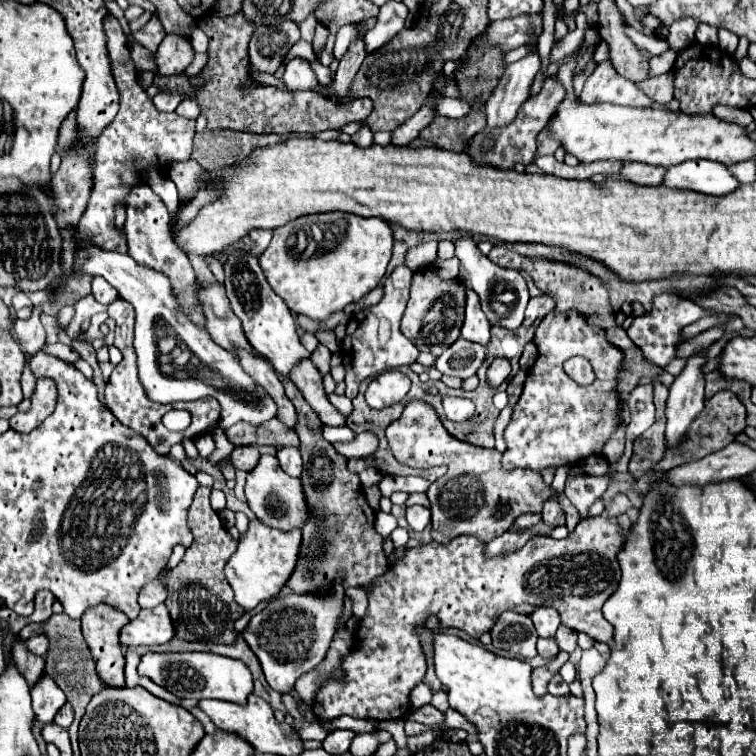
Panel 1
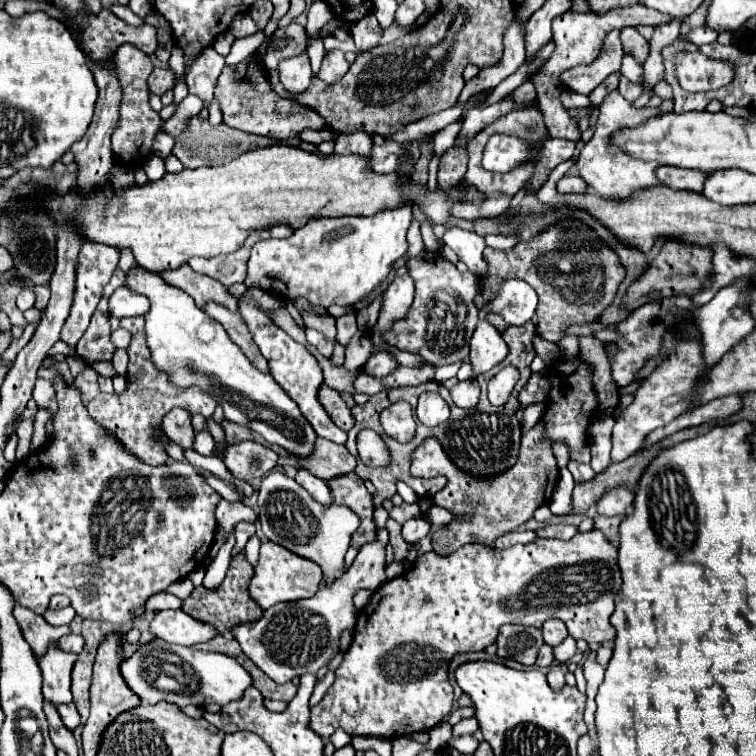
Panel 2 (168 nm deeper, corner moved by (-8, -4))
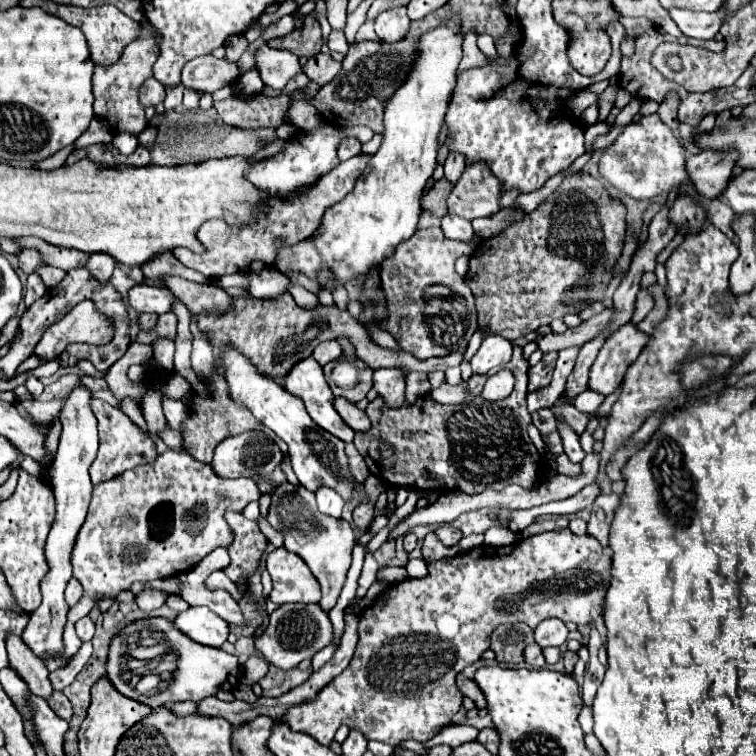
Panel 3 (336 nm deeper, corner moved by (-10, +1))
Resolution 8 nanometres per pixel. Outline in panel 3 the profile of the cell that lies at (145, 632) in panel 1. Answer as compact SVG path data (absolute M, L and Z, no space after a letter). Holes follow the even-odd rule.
M192 606L180 612L172 622L182 634L204 646L220 648L230 632L230 626L206 606Z

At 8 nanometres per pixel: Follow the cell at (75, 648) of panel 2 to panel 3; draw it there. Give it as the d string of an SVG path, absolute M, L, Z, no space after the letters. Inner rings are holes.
M86 616L86 618L80 618L78 622L76 622L76 634L78 634L78 638L82 640L82 642L88 642L88 640L92 640L92 636L94 636L94 622Z

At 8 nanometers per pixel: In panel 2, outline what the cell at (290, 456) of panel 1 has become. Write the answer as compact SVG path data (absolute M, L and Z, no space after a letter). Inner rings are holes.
M300 469L298 471L298 475L296 475L296 481L312 495L312 499L314 501L318 501L320 505L324 505L324 507L330 507L332 503L334 503L334 497L332 497L332 493L330 493L330 489L328 489L328 485L322 481L322 479L318 479L318 477L314 477L310 471L306 471L306 469Z

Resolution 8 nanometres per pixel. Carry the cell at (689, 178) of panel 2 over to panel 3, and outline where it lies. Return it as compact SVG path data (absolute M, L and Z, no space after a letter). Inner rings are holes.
M700 152L686 158L686 174L692 180L698 194L706 198L716 198L718 192L726 188L736 158L736 152Z

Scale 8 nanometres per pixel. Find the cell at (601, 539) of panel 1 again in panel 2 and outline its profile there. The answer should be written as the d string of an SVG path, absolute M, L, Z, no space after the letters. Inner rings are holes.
M596 529L578 533L570 541L534 539L532 543L512 545L502 551L470 543L446 557L434 551L420 555L406 573L376 589L370 603L358 611L352 645L336 669L334 685L316 707L310 707L308 727L324 739L340 727L348 735L384 739L430 731L452 711L454 689L450 685L448 665L454 655L484 651L494 643L504 623L542 627L548 619L560 619L574 639L584 639L590 645L612 641L616 631L610 625L610 615L614 611L614 593L622 585L616 559L618 549Z

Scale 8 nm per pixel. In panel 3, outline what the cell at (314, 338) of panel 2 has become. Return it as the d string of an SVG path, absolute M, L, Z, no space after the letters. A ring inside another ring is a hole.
M326 340L322 344L318 344L318 348L314 348L314 354L312 354L320 366L336 360L338 356L342 356L342 348L338 344L338 340Z

